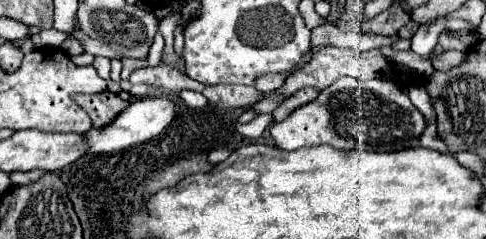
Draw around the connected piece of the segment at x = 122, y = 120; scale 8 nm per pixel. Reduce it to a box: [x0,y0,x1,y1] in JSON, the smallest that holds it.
[87,96,175,154]

